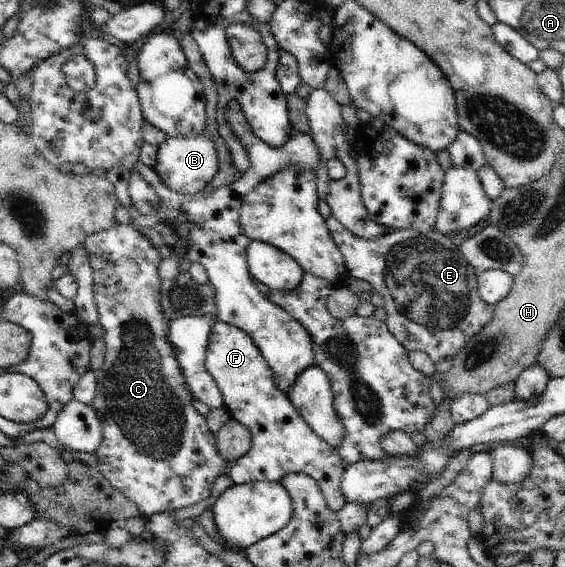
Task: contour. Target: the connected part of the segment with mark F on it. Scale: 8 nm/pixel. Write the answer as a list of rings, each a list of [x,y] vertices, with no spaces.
[[[216,320],[209,334],[206,368],[221,390],[223,406],[229,410],[231,417],[245,425],[252,435],[252,446],[248,452],[227,469],[227,474],[232,477],[234,483],[241,485],[252,481],[279,482],[287,474],[305,474],[313,478],[321,488],[326,499],[326,506],[338,512],[346,504],[345,496],[341,491],[341,480],[349,465],[341,459],[334,447],[331,447],[309,427],[309,424],[293,407],[289,397],[277,387],[271,368],[263,359],[253,339],[242,329]]]

